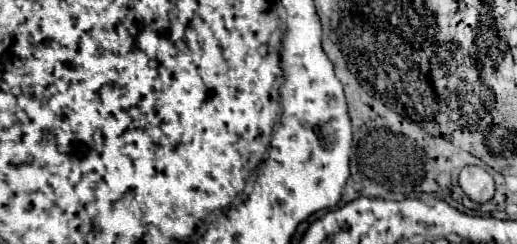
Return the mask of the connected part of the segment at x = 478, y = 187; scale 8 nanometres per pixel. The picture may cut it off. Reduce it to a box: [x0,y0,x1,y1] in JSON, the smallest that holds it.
[460,166,494,202]

